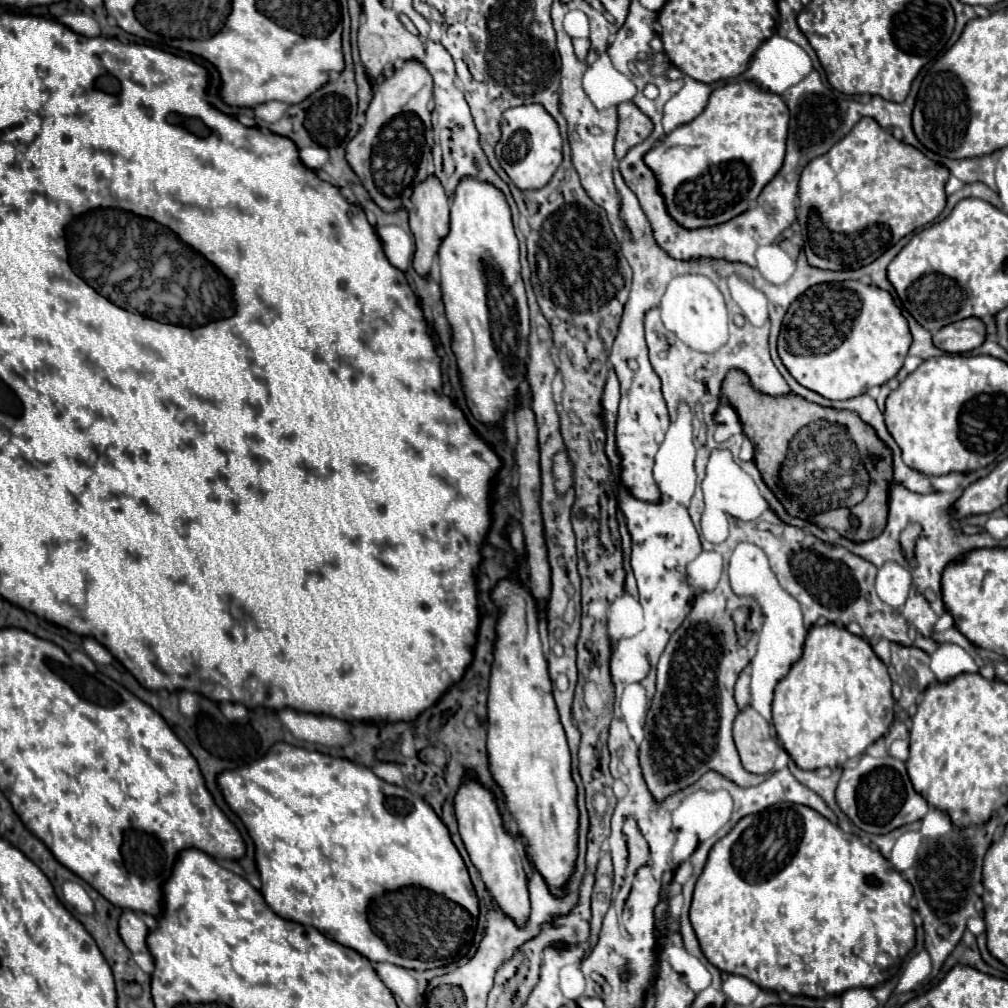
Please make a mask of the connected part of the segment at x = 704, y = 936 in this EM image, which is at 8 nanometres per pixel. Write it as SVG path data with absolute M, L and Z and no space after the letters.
M777 803L761 813L753 813L743 817L725 837L721 837L709 851L707 863L703 867L703 873L699 875L695 883L695 893L693 893L693 903L691 903L691 925L697 933L697 939L701 943L701 951L705 953L707 961L713 963L719 971L733 973L733 975L743 975L761 989L771 989L771 991L787 991L791 995L807 995L807 997L827 997L827 995L839 995L847 989L855 987L877 987L883 985L887 979L891 979L903 959L909 955L909 951L915 947L915 925L911 917L911 895L913 887L905 883L905 877L893 867L889 867L889 861L881 857L879 851L873 851L865 843L861 843L855 835L843 833L837 825L829 823L825 817L821 817L817 811L805 807L805 805L795 805L795 803Z

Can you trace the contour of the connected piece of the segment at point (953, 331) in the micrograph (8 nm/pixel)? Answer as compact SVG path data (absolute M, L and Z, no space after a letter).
M975 317L951 323L933 335L933 345L947 353L967 353L985 341L985 325L981 325Z

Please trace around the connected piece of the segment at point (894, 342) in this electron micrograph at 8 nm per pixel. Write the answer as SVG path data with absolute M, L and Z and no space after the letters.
M843 281L813 285L791 303L781 325L777 351L793 379L803 387L827 399L851 399L895 377L907 357L909 343L911 335L907 321L887 291L859 281Z

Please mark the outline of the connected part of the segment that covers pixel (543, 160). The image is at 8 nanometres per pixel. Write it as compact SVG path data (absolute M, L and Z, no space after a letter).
M541 105L507 109L501 119L501 139L495 145L495 155L517 189L529 191L545 187L561 165L561 135L555 119Z

